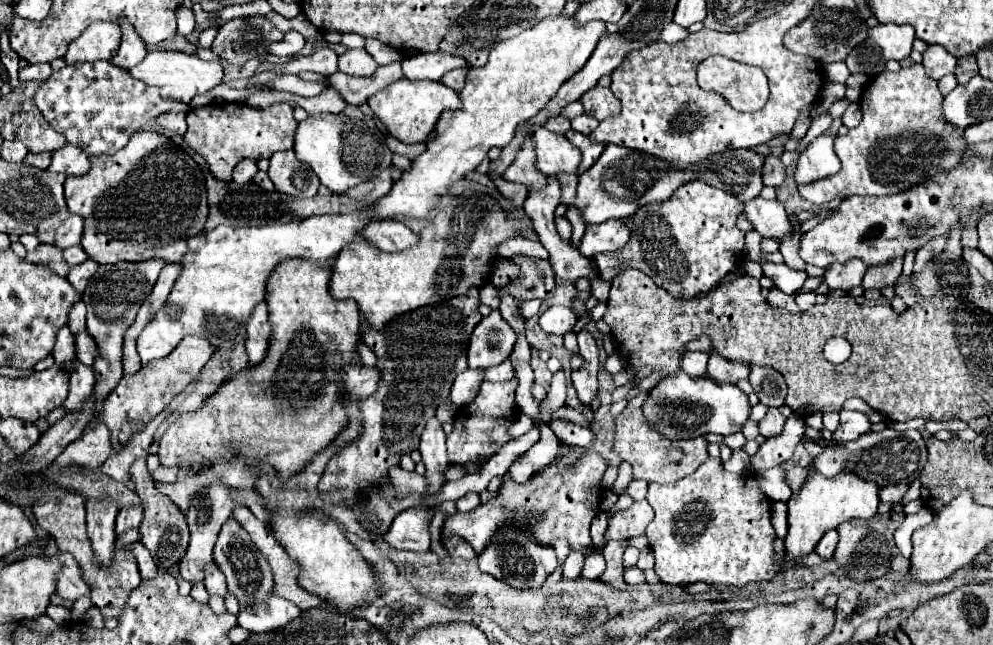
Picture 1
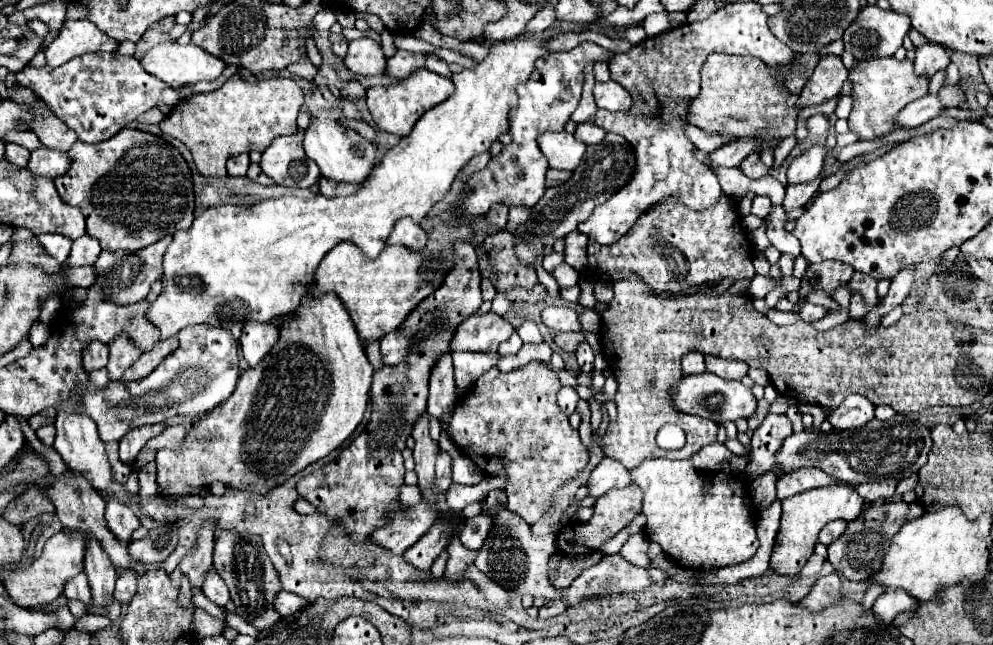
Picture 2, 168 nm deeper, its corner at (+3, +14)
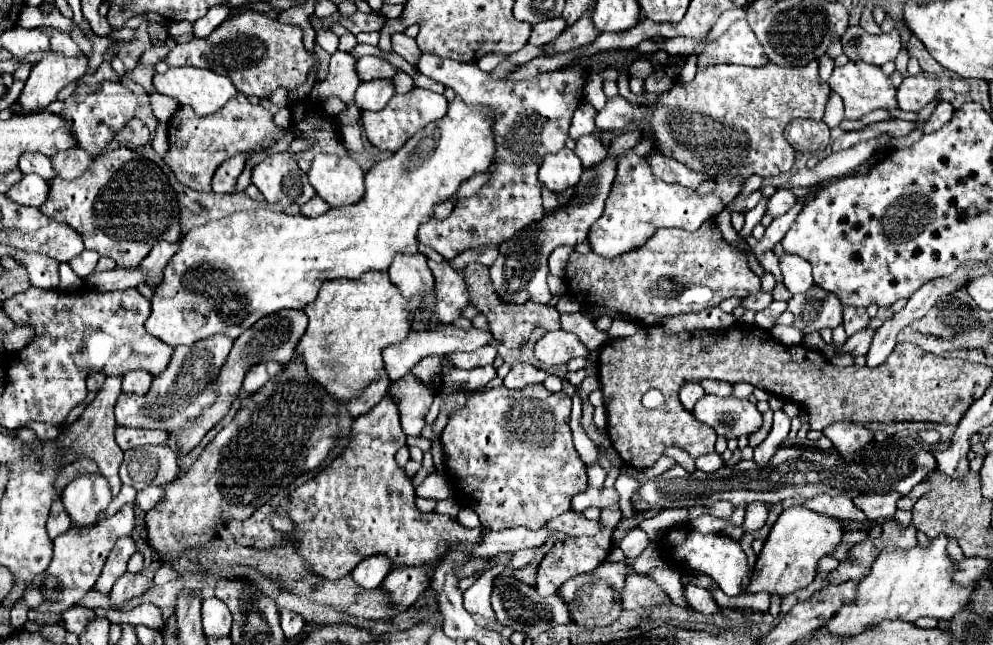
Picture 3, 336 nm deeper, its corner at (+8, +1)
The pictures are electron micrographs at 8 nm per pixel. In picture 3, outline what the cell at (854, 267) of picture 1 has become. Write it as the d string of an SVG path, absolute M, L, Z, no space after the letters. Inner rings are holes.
M812 285L806 293L794 295L788 301L788 309L794 313L794 327L804 333L820 331L824 327L838 327L842 323L842 303L834 293Z

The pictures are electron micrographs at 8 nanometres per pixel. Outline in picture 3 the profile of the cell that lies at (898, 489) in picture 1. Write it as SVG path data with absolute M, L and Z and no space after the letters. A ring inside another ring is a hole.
M891 491L884 494L862 493L855 497L854 501L870 521L884 521L894 517L898 499L900 499L900 493Z

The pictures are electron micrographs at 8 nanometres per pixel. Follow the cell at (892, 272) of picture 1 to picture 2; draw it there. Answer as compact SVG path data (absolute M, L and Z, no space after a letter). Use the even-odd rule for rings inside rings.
M855 272L849 280L849 292L851 294L861 294L863 302L867 306L867 310L873 310L879 304L879 296L877 296L877 282L861 272Z

